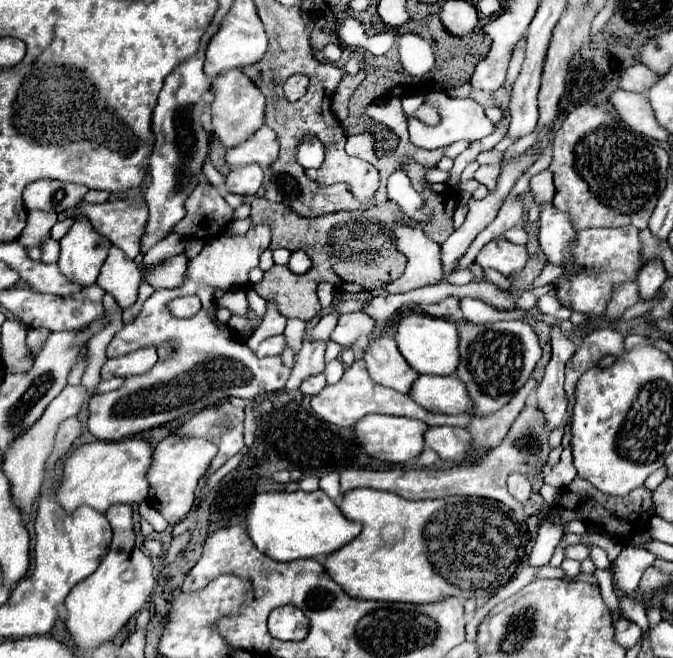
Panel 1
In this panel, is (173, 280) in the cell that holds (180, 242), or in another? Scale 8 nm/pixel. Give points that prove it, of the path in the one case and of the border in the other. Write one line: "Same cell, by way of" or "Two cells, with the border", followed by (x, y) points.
Two cells, with the border (141, 269), (147, 268), (147, 266), (155, 265), (157, 262), (165, 261), (170, 257), (175, 257), (176, 255), (184, 254)

